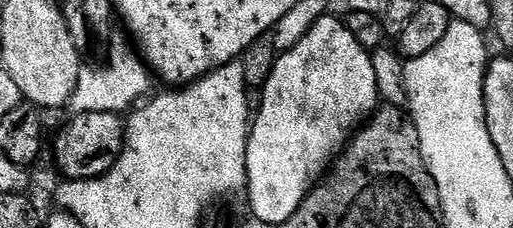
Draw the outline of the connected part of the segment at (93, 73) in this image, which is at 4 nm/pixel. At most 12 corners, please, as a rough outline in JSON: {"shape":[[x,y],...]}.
{"shape":[[125,35],[106,64],[84,66],[71,113],[125,113],[149,94],[152,73]]}

